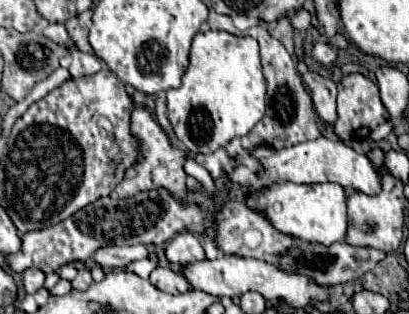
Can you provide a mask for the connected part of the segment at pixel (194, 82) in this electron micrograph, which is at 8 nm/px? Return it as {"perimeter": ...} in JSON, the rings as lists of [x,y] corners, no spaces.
{"perimeter":[[[201,31],[191,45],[189,67],[179,89],[167,91],[167,117],[177,139],[191,155],[213,153],[235,137],[245,137],[265,115],[265,79],[259,63],[259,45],[251,37],[235,37],[225,31]]]}

